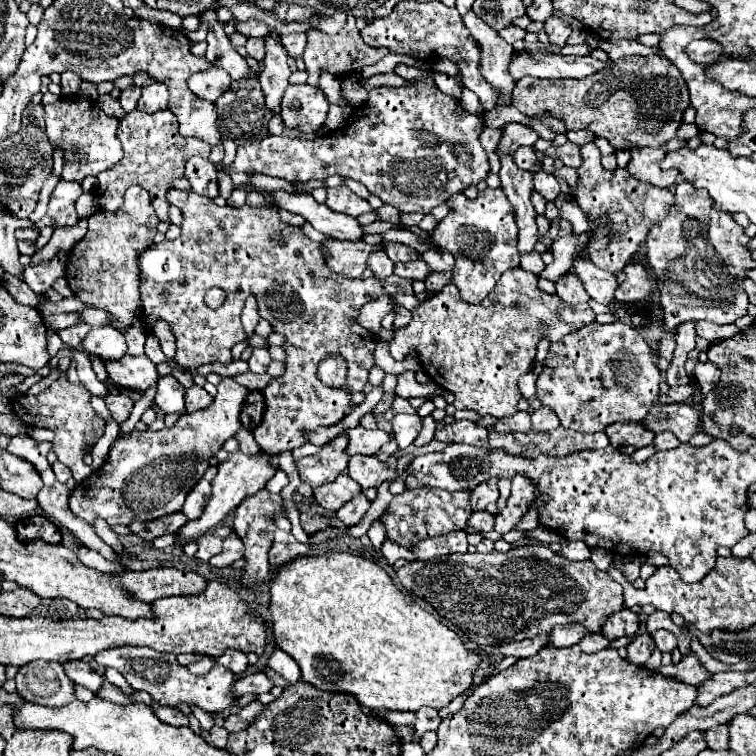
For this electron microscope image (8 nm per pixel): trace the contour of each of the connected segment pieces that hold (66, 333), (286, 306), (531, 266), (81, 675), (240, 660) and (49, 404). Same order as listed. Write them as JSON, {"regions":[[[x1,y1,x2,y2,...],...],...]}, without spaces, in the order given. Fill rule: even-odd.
{"regions":[[[78,323,78,325,72,325,72,327,68,327,68,329,58,331,58,335,60,335,60,339,62,339,66,345,70,345,70,347,76,349,78,345,82,345,82,337,86,337,88,331,90,331,90,325]],[[170,189,168,201,182,209,184,221,180,225,182,235,176,241,162,241,148,247,140,257,140,295,142,295,142,323,144,327,152,327,150,321,162,317,172,325,172,333,176,337,176,355,174,359,182,367,200,367,206,363,228,364,232,362,232,347,245,340,246,333,241,323,241,313,246,299,254,295,258,299,260,317,268,319,274,325,274,331,284,333,288,337,288,345,284,345,288,359,286,359,286,373,270,381,268,389,264,389,266,399,266,413,262,423,254,429,254,439,258,447,268,453,284,453,296,447,302,447,308,441,306,433,316,427,332,427,342,423,346,411,352,409,350,391,358,391,362,387,358,383,358,371,370,371,374,365,374,335,368,333,364,327,358,325,358,311,360,307,378,297,382,293,380,283,372,279,346,279,342,275,332,273,320,251,320,243,310,241,304,233,296,227,290,227,280,221,278,209,254,209,248,205,242,207,218,207,212,199,202,197,194,191,180,191],[206,287,220,287,226,291,226,301,220,309,210,309,204,303],[328,355,340,355,348,359,348,389,334,389,320,381,318,365],[286,397,302,397,298,401,298,425,290,425,294,417,286,417,286,409,294,409,294,401,286,405]],[[530,251,530,253,526,253,526,255,522,255,522,259,520,259,520,267,522,269,526,269,526,271,532,271,532,273,540,273,546,265,544,265,544,261,542,261,542,255,538,253,538,251]],[[66,661,66,663,62,663,62,667,64,667,64,673,70,677,72,683,78,683,78,685,94,691,94,693,100,689,102,679,100,679,98,673,92,671,92,667,88,663,84,663,84,661]],[[226,649,226,653,216,659,216,665,222,665,222,667,230,669,232,673,242,675,248,669,248,659,246,659,246,653,242,653,238,649]],[[60,375,58,381,54,381,48,389,44,389,40,395,16,395,12,405,16,415,30,427,44,427,44,429,52,429,56,439,54,439,54,451,58,453,60,461,64,465,70,467,72,475,82,481,86,477,92,475,92,467,84,465,82,457,84,457,84,445,94,445,102,433,104,433,104,419,92,409,92,401,90,401,92,393,82,387,82,385,72,385,66,375]]]}

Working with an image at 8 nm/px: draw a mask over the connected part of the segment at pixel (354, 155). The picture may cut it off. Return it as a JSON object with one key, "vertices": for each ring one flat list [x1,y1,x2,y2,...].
{"vertices":[[416,77,408,87,376,87,370,91,368,101,358,107,346,121,346,125,322,139,290,139,290,137,266,137,264,141,238,147,232,171,258,171,264,175,280,177,286,181,310,181,326,179,328,175,352,177,378,195,384,203,396,207,402,213,418,211,430,213,436,203,446,201,448,195,458,193,470,185,478,185,490,173,490,163,478,135,482,133,482,117,462,109,460,101,444,95,432,79]]}

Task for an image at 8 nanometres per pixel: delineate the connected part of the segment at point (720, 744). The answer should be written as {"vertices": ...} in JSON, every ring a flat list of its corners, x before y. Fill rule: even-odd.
{"vertices":[[718,725,706,731,706,741,710,749,726,749,728,747,728,729,726,725]]}

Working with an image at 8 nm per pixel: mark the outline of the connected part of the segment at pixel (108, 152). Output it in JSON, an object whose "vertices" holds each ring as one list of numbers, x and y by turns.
{"vertices":[[66,95,56,103,44,107,46,115,46,135,52,147,62,147,64,151,64,171,62,179,66,181,82,181,88,175,98,175,100,171,110,169,114,163,122,159,122,145,118,145,116,129,118,119,106,115,96,101]]}

